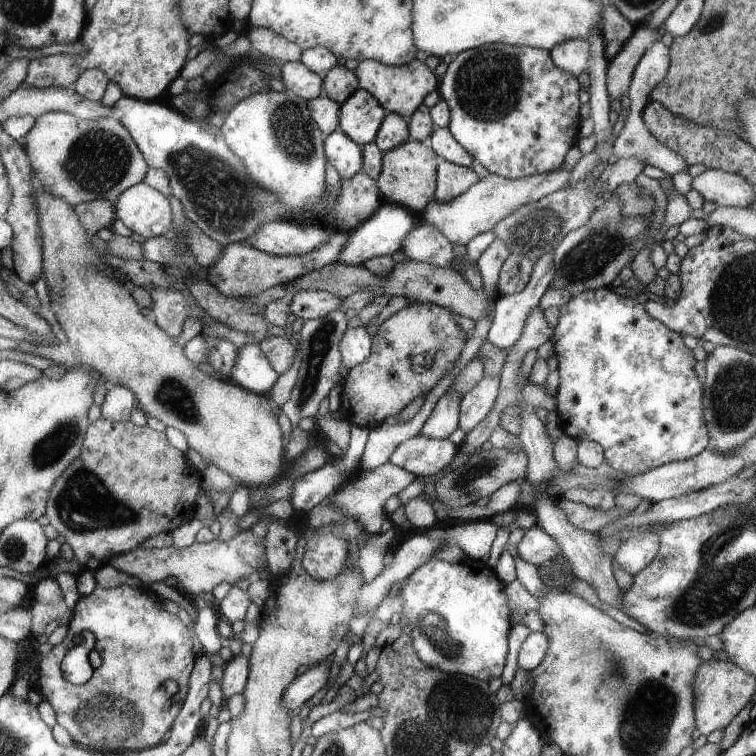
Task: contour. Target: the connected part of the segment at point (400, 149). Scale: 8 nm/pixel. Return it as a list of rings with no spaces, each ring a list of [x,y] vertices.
[[[409,139],[404,144],[384,153],[384,166],[381,168],[377,184],[386,203],[397,204],[413,214],[421,214],[436,199],[436,152],[427,143]]]

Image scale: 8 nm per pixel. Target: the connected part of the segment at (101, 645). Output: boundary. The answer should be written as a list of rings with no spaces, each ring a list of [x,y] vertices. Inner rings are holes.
[[[98,585],[90,596],[79,597],[67,627],[67,637],[63,642],[55,645],[46,656],[39,654],[37,657],[38,683],[35,688],[43,700],[52,705],[57,723],[70,732],[78,745],[88,746],[94,751],[123,753],[146,750],[160,744],[172,722],[176,722],[176,714],[180,714],[180,706],[185,700],[190,675],[195,667],[196,656],[192,650],[192,636],[188,626],[184,626],[178,616],[162,608],[162,600],[158,600],[151,587],[132,588],[122,585],[104,589]],[[80,633],[91,633],[94,636],[95,650],[102,658],[102,666],[96,668],[88,682],[74,685],[62,676],[61,662],[66,652],[70,652],[76,644],[75,636]],[[166,680],[176,680],[180,690],[172,696],[170,708],[163,710],[152,704],[152,692],[156,692]]]

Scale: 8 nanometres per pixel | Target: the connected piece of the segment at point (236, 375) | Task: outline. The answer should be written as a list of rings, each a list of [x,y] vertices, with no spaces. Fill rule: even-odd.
[[[246,344],[241,347],[230,379],[248,392],[268,395],[278,378],[277,371],[269,363],[268,357],[258,344]]]

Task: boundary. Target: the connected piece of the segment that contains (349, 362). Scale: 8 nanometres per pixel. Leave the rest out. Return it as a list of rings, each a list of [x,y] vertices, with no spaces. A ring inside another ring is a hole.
[[[365,325],[356,328],[348,327],[344,336],[340,338],[339,349],[343,364],[349,369],[360,364],[360,361],[368,360],[372,352],[373,340],[366,329]]]

